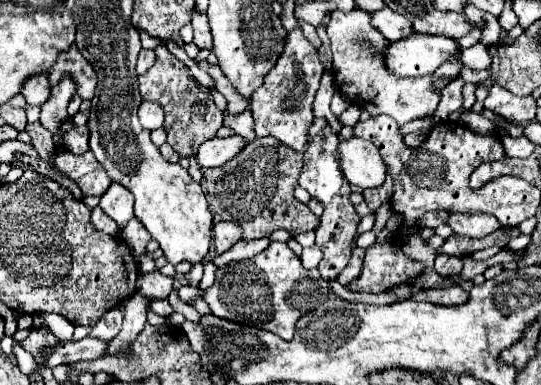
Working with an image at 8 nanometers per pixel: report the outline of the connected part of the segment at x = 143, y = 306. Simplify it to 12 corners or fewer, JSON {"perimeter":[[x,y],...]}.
{"perimeter":[[138,292],[128,298],[122,332],[106,354],[126,352],[126,344],[144,328],[152,304]]}

